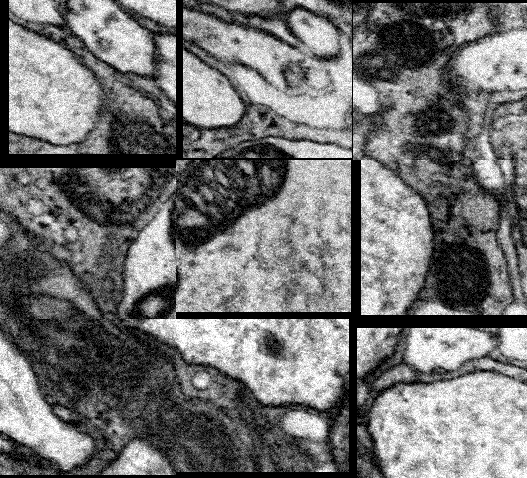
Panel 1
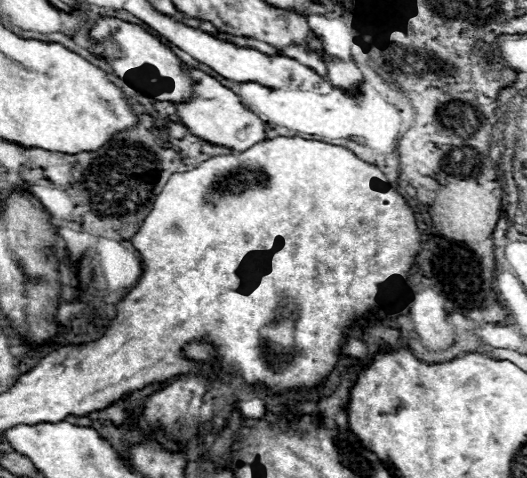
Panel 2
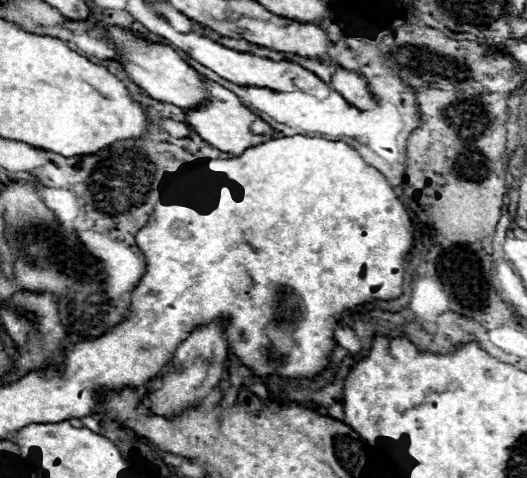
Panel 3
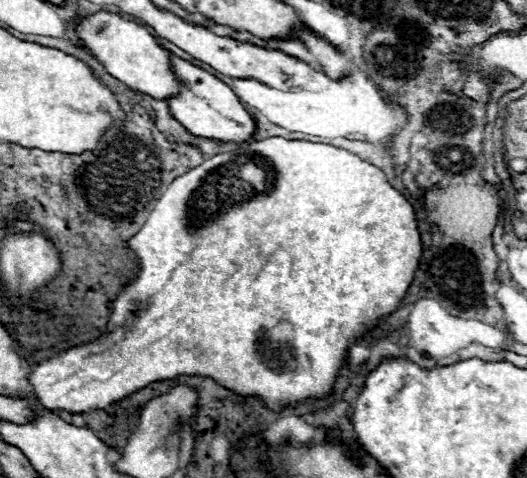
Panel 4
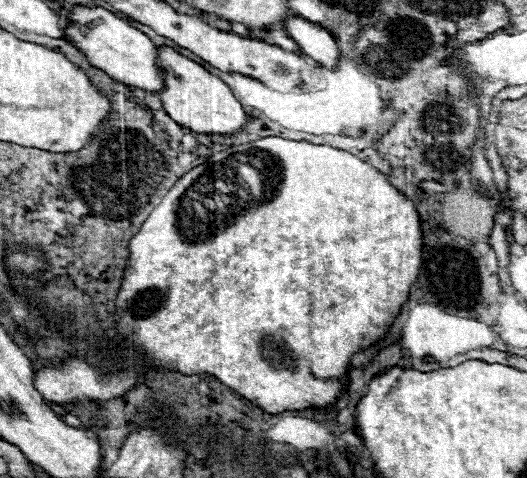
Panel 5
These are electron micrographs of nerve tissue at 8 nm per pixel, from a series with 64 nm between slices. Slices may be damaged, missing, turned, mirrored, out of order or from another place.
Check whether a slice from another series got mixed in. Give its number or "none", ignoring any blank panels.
none

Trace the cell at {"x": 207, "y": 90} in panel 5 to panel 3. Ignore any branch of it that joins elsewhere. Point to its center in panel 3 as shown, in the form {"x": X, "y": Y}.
{"x": 227, "y": 124}

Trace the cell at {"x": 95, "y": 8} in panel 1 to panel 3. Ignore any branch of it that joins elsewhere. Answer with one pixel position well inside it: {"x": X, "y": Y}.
{"x": 156, "y": 69}

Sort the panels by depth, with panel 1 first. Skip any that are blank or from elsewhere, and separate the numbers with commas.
1, 5, 4, 2, 3

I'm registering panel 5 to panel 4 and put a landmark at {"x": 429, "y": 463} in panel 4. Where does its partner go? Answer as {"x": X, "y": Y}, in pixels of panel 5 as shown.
{"x": 429, "y": 463}

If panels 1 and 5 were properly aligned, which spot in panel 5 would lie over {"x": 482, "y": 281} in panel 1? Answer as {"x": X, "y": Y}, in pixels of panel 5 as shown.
{"x": 473, "y": 286}

